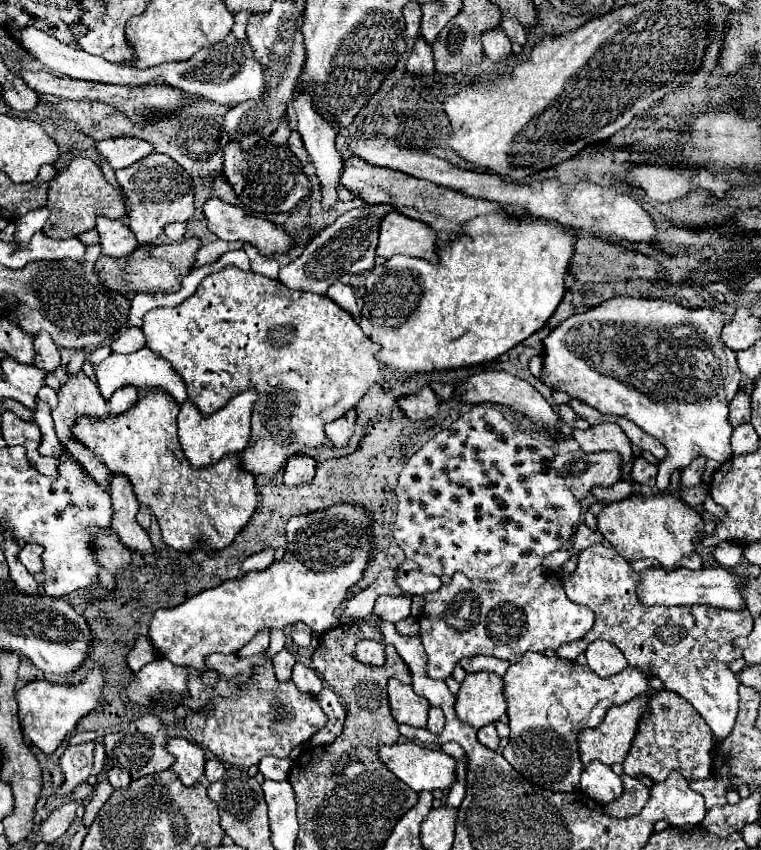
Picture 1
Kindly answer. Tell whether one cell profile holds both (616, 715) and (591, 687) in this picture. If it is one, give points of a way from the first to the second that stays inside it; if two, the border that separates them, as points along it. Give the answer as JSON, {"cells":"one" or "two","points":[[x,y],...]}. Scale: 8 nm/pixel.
{"cells":"two","points":[[592,729],[599,727],[599,724],[603,722],[603,718],[607,715],[607,710],[612,705],[626,704],[637,697]]}

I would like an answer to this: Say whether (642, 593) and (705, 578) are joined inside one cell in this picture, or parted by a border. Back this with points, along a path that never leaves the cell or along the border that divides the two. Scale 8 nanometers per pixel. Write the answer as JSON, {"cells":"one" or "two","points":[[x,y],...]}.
{"cells":"one","points":[[660,585],[670,589]]}

